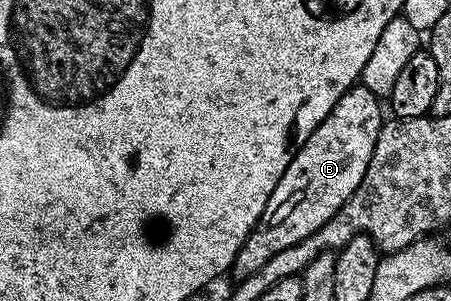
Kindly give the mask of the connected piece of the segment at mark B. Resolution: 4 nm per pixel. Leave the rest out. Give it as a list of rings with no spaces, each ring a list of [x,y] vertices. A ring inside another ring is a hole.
[[[361,85],[351,87],[338,97],[334,109],[330,109],[318,129],[310,133],[303,147],[296,148],[296,156],[290,161],[286,173],[282,173],[282,181],[278,181],[274,193],[270,193],[262,217],[256,222],[250,237],[246,237],[231,265],[233,280],[239,281],[258,273],[274,253],[282,253],[282,249],[290,249],[290,245],[298,245],[298,241],[320,231],[322,225],[326,225],[342,205],[346,205],[358,185],[362,185],[362,177],[366,177],[378,133],[386,122],[380,105],[382,99]]]

